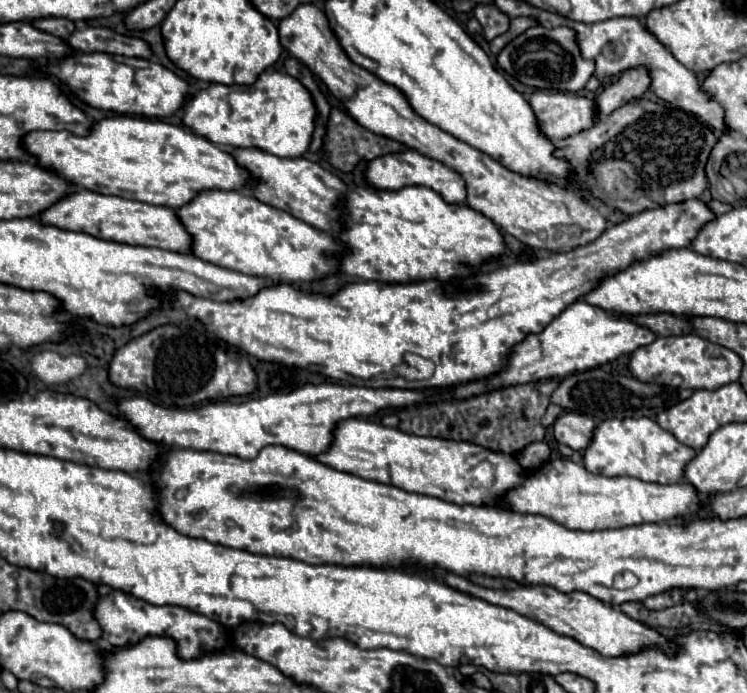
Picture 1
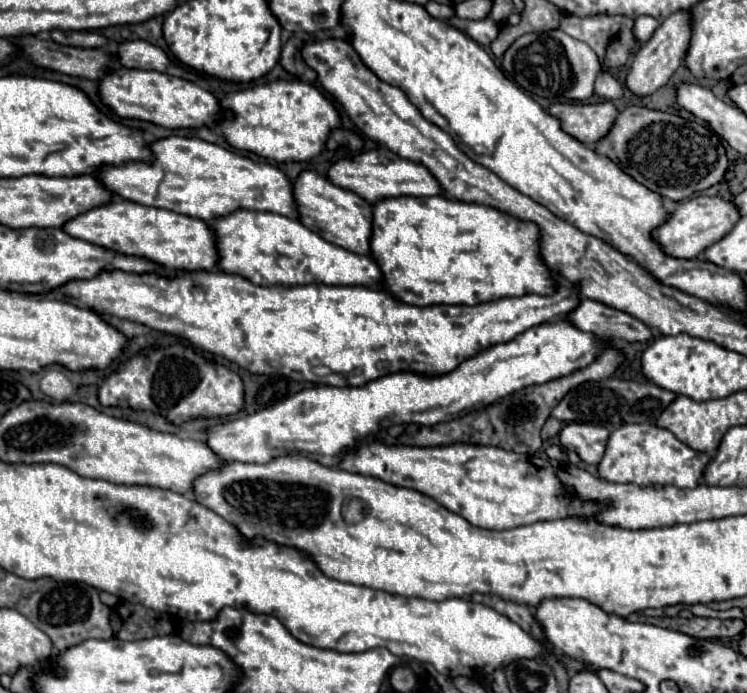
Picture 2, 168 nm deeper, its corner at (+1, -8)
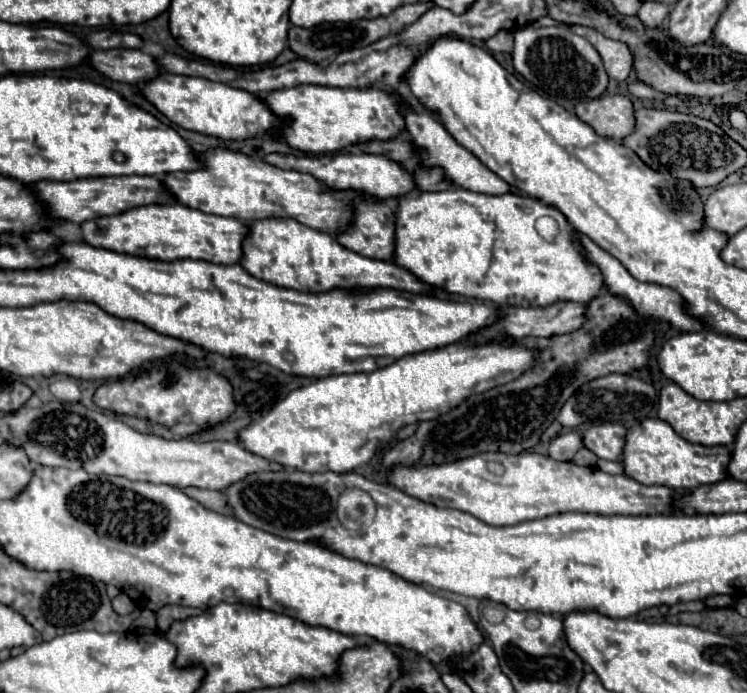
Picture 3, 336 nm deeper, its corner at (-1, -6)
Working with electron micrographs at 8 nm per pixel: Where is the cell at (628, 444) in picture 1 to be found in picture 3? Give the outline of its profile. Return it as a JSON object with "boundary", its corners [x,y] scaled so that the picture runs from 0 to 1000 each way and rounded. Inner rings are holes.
{"boundary":[[[862,605],[859,610],[841,619],[835,645],[835,677],[838,685],[862,700],[889,700],[905,709],[932,706],[934,700],[961,697],[975,691],[977,648],[969,642],[945,645],[913,633],[900,616],[886,605]]]}

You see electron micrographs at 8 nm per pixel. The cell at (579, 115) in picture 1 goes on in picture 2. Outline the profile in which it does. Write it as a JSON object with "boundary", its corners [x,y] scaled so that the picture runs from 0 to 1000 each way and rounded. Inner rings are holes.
{"boundary":[[[819,146],[787,152],[787,149],[743,149],[736,152],[734,163],[744,172],[750,172],[752,189],[782,206],[784,212],[793,212],[798,203],[803,203],[819,183],[827,160],[819,152]]]}

